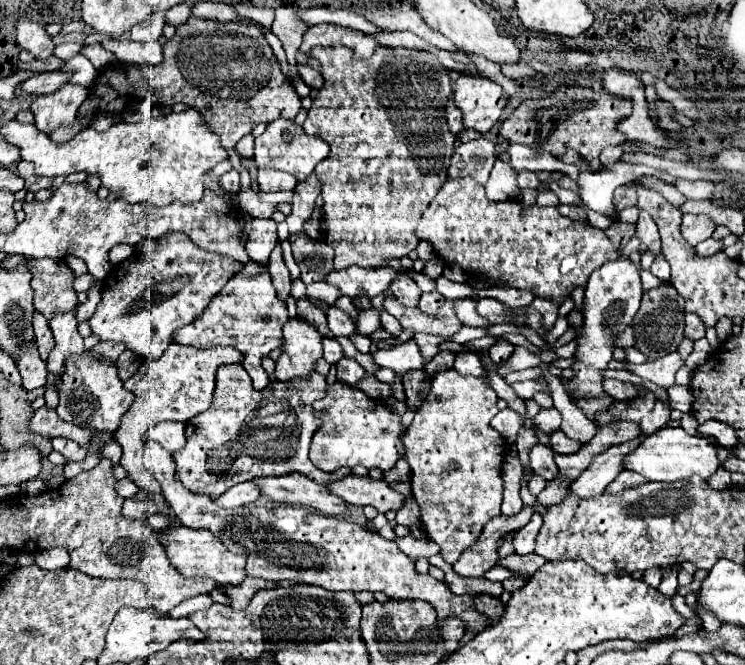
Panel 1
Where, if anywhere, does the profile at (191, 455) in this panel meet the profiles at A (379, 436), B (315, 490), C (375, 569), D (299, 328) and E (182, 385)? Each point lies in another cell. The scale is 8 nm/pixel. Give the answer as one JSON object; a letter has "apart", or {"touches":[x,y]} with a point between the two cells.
{"A":{"touches":[312,437]},"B":{"touches":[291,472]},"C":{"touches":[184,485]},"D":{"touches":[294,379]},"E":{"touches":[213,390]}}

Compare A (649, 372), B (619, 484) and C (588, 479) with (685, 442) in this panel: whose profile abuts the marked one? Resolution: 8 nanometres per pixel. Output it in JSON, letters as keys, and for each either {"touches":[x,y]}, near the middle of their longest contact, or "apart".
{"A":"apart","B":{"touches":[637,473]},"C":{"touches":[630,452]}}

